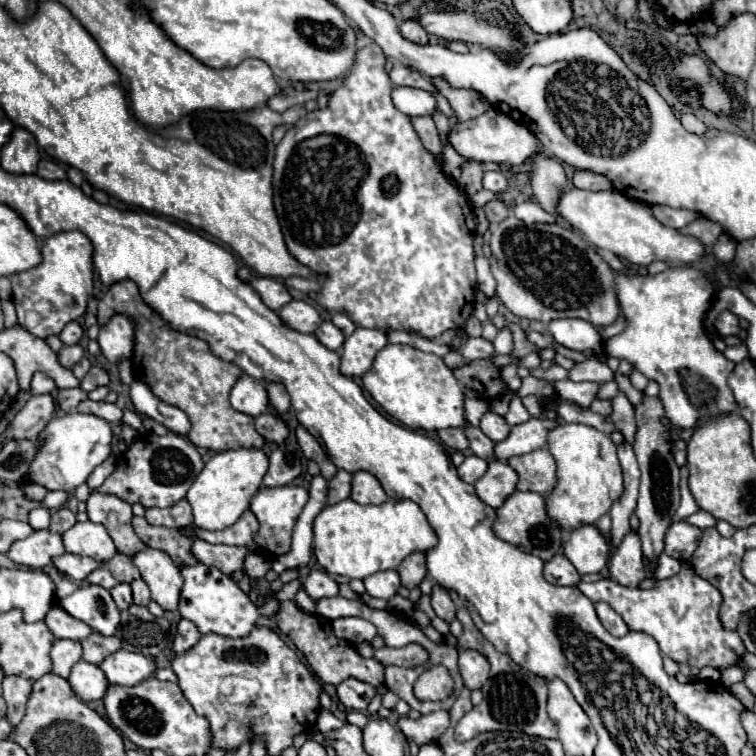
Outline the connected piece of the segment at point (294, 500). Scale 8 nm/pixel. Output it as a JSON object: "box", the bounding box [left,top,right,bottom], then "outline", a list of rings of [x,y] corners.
{"box":[251,486,309,560],"outline":[[[281,486],[281,488],[259,488],[259,492],[253,496],[251,500],[251,512],[257,516],[261,530],[259,530],[259,544],[263,548],[261,554],[267,556],[269,560],[289,552],[291,548],[291,534],[293,534],[293,526],[303,510],[303,506],[309,500],[309,492],[301,486]]]}

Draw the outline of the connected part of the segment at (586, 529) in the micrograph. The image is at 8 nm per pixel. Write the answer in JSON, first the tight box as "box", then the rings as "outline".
{"box":[563,524,609,576],"outline":[[[583,524],[575,528],[563,550],[567,560],[577,568],[581,576],[599,572],[609,562],[609,546],[605,534],[593,524]]]}

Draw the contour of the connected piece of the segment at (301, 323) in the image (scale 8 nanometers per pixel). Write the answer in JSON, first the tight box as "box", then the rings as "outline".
{"box":[279,300,323,334],"outline":[[[291,300],[289,306],[283,306],[279,310],[279,316],[285,324],[289,324],[291,328],[305,332],[305,334],[313,334],[317,330],[317,326],[321,326],[321,322],[323,322],[321,312],[305,300]]]}

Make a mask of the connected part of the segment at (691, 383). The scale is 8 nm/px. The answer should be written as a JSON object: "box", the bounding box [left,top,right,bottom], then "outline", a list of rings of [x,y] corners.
{"box":[605,266,737,430],"outline":[[[693,266],[667,268],[655,276],[625,276],[617,272],[617,290],[627,328],[605,340],[605,354],[627,360],[643,376],[659,384],[659,398],[673,428],[693,430],[699,422],[737,410],[727,378],[735,364],[711,342],[703,318],[711,308],[715,290]]]}

